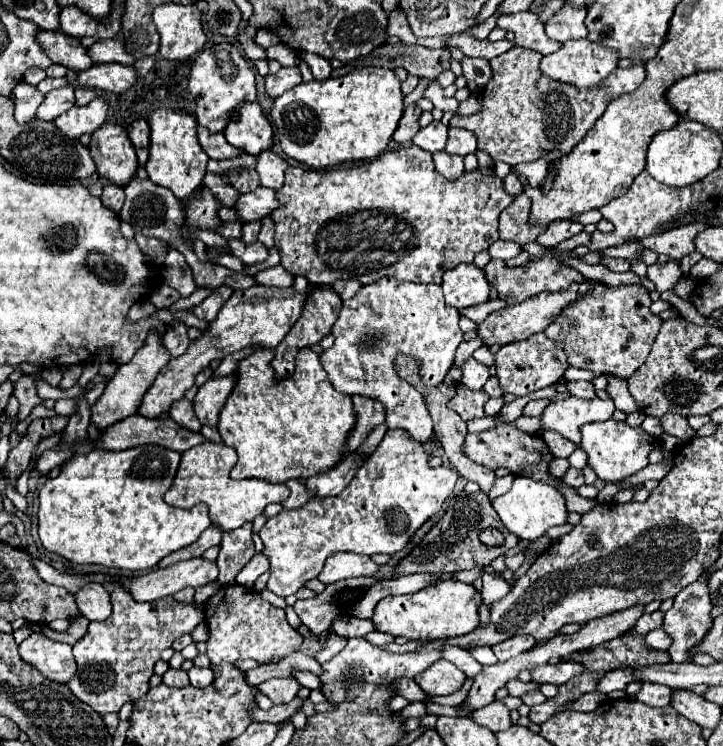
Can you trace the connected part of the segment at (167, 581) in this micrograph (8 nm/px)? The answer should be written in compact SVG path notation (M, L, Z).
M195 557L183 563L175 563L165 569L147 571L135 577L123 577L121 585L137 601L155 601L173 595L185 587L201 587L217 581L217 563Z

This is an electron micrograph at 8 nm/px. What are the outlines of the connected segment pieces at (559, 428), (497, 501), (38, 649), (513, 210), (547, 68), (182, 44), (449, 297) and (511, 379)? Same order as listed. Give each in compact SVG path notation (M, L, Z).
M565 397L553 399L551 405L541 415L543 429L551 429L561 433L565 439L573 441L575 445L581 443L581 425L607 421L611 419L615 405L611 399L579 399L579 397Z
M515 477L513 487L505 495L495 497L491 503L493 503L493 509L497 511L499 519L503 521L505 529L515 533L519 539L535 541L549 527L563 525L567 521L567 509L565 509L563 495L555 487L545 485L545 483L535 483L529 477Z
M33 633L19 645L23 659L39 669L41 675L57 683L67 683L77 671L71 649L73 645L51 641L41 633Z
M515 195L513 203L503 209L499 219L499 237L507 241L515 241L519 245L529 243L539 235L545 227L529 225L531 199L527 195Z
M575 39L561 45L559 51L541 59L541 71L555 81L571 83L575 87L597 87L613 69L617 69L619 55L609 47L593 43L589 39Z
M159 5L151 17L161 35L161 57L179 61L205 47L207 37L201 25L201 11L195 5Z
M473 263L445 271L441 287L445 293L445 303L459 311L489 301L491 289L489 281L485 279L485 271Z
M535 333L525 341L507 343L495 353L495 369L497 369L499 383L507 393L517 397L553 385L563 377L563 371L567 367L569 363L567 363L567 355L563 353L563 347L557 345L553 339L549 339L545 333Z

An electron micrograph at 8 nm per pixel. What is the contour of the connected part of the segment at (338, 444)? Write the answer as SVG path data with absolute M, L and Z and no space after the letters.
M257 349L239 363L237 387L219 415L223 443L239 455L231 479L263 479L287 483L289 479L309 479L329 471L345 457L347 437L355 427L355 411L349 395L331 387L319 355L303 349L297 355L297 371L291 379L273 379L273 351Z

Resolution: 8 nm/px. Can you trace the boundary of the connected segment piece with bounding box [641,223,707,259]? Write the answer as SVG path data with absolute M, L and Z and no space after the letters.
M691 223L691 225L683 225L683 227L675 227L671 231L665 231L661 235L651 235L651 237L643 237L641 243L655 251L655 253L665 253L671 259L681 259L689 253L693 253L693 239L699 231L703 231L707 225L699 225L699 223Z

